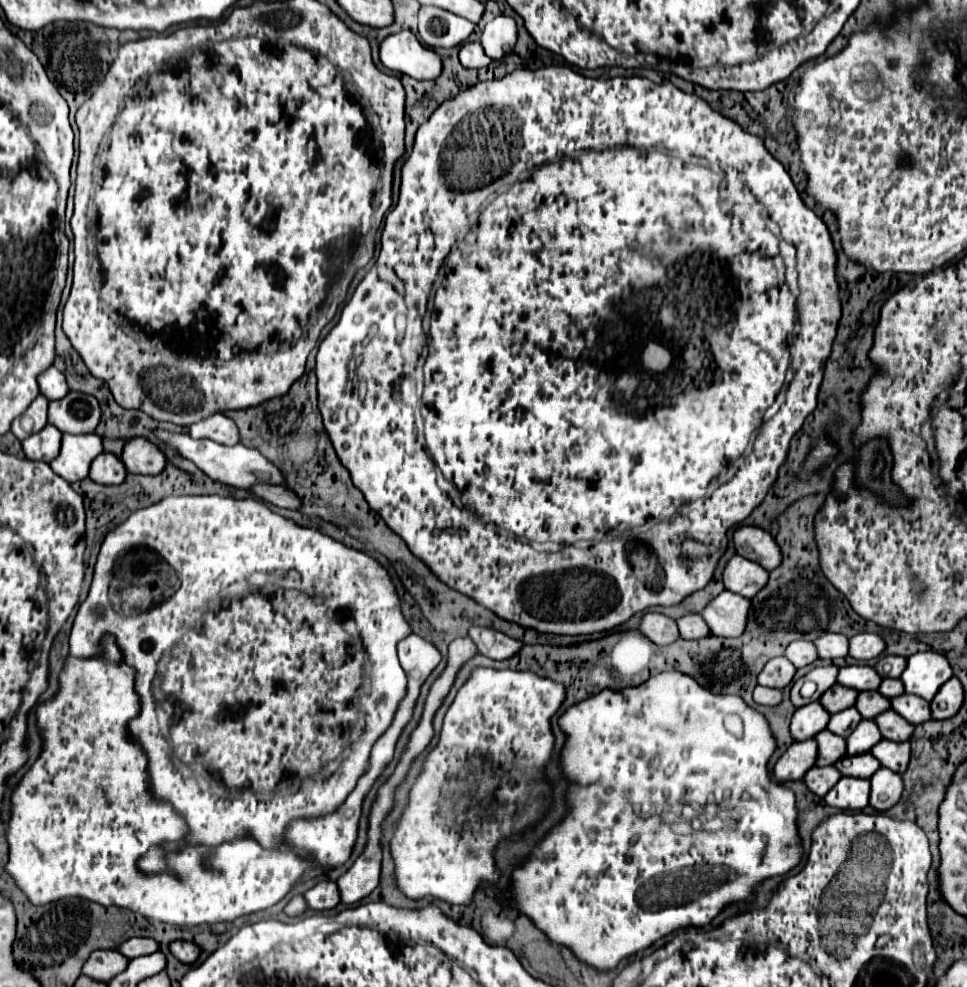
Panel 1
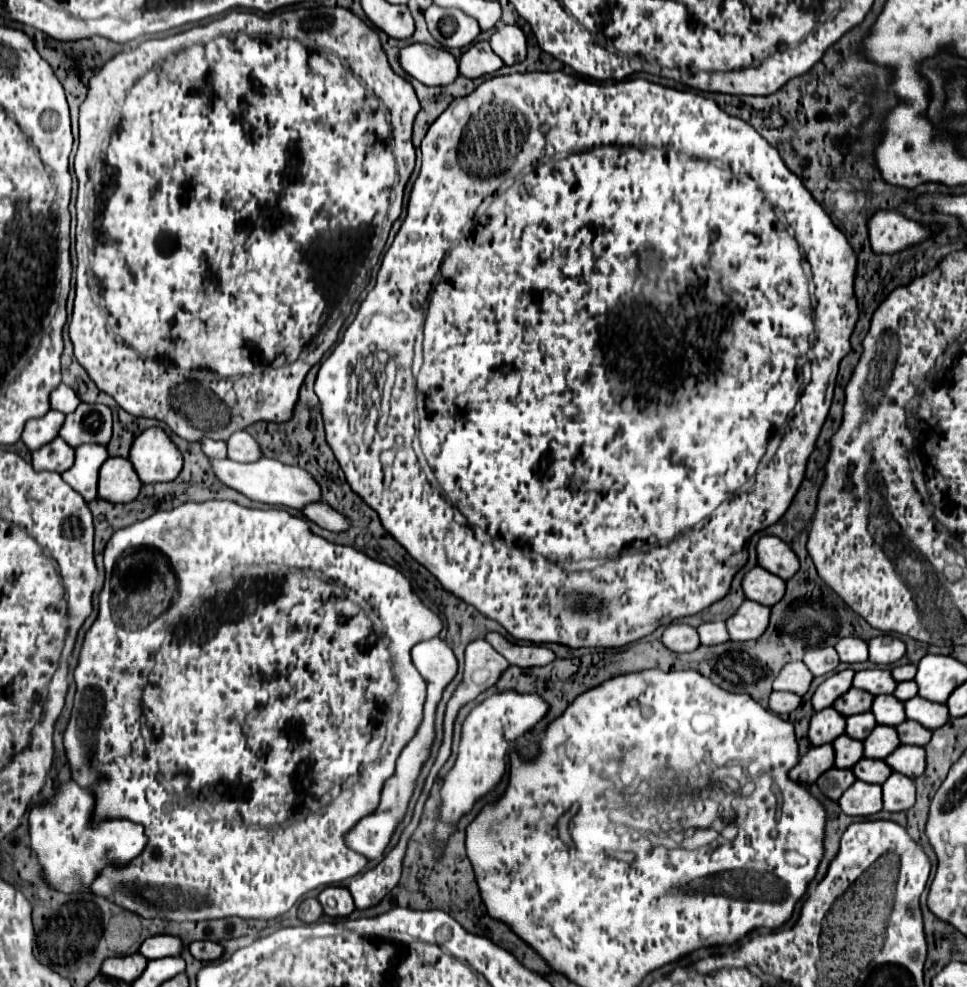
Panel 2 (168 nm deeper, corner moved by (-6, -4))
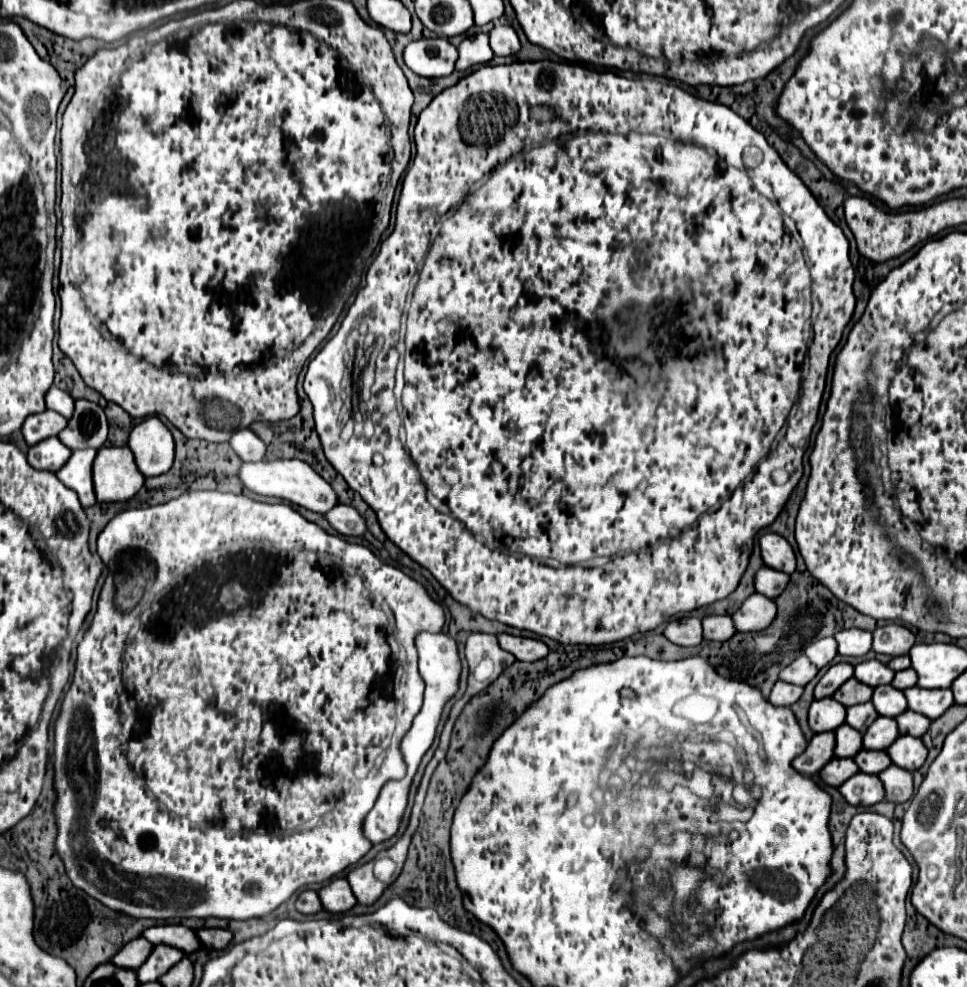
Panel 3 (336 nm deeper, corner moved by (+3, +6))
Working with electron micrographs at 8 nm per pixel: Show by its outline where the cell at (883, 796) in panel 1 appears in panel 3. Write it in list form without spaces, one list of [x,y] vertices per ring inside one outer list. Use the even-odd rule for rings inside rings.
[[[890,766],[880,774],[880,780],[884,782],[886,788],[886,800],[894,802],[894,804],[902,804],[908,802],[914,794],[914,782],[912,782],[912,774],[908,770],[902,770],[900,766]]]

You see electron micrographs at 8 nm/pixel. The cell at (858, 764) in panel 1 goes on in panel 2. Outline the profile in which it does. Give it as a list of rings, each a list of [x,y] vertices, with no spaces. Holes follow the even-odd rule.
[[[861,758],[851,770],[859,780],[869,784],[883,784],[893,772],[883,760],[869,760],[869,758]]]

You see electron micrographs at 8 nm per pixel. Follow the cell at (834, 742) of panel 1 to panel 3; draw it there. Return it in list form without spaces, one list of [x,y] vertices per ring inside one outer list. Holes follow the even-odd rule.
[[[842,724],[834,734],[836,734],[836,756],[838,758],[856,756],[864,748],[862,734],[848,724]]]

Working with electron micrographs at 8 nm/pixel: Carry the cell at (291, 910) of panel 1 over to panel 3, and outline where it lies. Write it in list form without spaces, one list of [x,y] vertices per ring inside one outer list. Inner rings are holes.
[[[304,890],[298,900],[296,900],[296,910],[310,916],[310,914],[316,914],[322,910],[322,902],[320,902],[320,896],[318,892],[314,890]]]

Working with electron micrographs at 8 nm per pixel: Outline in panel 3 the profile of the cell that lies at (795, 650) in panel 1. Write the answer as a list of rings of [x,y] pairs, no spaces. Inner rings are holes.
[[[822,638],[818,642],[812,642],[808,648],[806,648],[806,656],[810,658],[812,664],[816,664],[818,668],[826,666],[832,662],[832,658],[838,654],[836,650],[836,640],[834,638]]]

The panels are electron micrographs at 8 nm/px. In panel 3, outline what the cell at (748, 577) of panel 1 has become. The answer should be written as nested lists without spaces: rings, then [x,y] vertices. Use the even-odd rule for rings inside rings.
[[[764,566],[756,574],[756,582],[754,582],[756,584],[756,592],[760,592],[760,594],[764,594],[764,596],[774,600],[784,592],[784,586],[788,586],[788,578],[790,578],[788,574]]]

